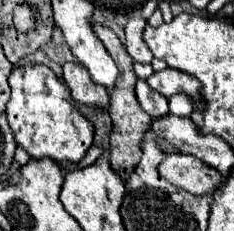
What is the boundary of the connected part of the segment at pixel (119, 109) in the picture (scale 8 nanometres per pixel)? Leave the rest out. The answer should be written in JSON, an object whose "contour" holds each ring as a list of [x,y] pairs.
{"contour":[[[94,24],[94,32],[96,36],[102,40],[102,44],[106,46],[108,54],[112,56],[112,60],[118,66],[118,78],[116,78],[116,86],[110,90],[110,118],[112,118],[112,134],[110,134],[110,166],[116,174],[120,174],[122,180],[128,180],[130,174],[136,170],[136,164],[140,162],[142,156],[142,138],[144,134],[150,130],[152,118],[148,118],[148,114],[144,114],[144,110],[140,110],[138,98],[134,94],[134,86],[136,86],[136,74],[132,72],[132,64],[134,60],[128,56],[126,48],[122,46],[122,42],[118,40],[118,36],[110,30],[104,28],[100,24]]]}

